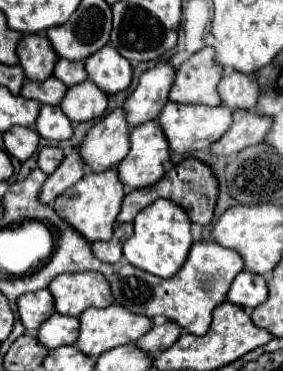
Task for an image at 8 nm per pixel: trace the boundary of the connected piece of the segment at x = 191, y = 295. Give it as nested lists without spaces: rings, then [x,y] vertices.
[[[197,241],[189,251],[183,269],[179,269],[179,273],[173,275],[171,279],[149,275],[125,263],[119,267],[117,279],[111,281],[111,291],[115,303],[125,305],[133,313],[147,315],[147,317],[165,315],[167,319],[179,323],[183,331],[203,335],[211,327],[211,311],[227,299],[227,291],[239,271],[243,271],[243,257],[239,257],[239,253],[215,241],[211,243]]]

